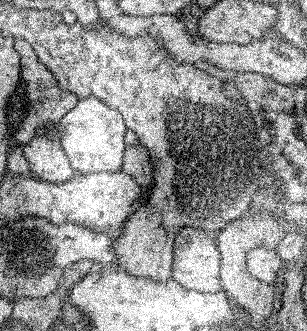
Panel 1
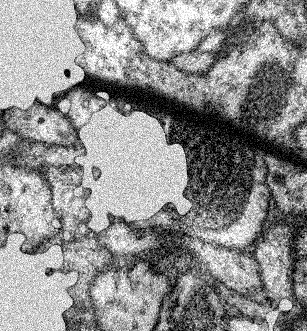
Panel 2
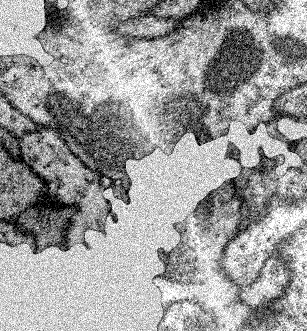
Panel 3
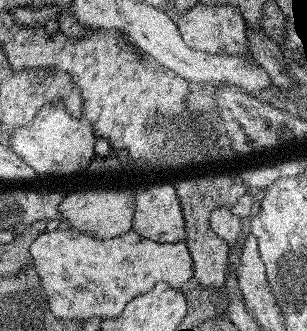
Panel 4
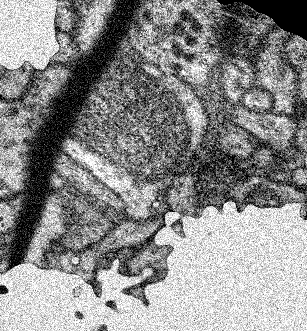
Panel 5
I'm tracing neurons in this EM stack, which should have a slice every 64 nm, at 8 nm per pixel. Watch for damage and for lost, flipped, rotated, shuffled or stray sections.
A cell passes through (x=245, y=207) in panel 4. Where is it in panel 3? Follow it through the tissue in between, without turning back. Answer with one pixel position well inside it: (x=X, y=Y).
(x=275, y=277)

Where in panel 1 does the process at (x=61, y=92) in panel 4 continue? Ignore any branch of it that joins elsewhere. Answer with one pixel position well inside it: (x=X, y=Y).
(x=47, y=102)

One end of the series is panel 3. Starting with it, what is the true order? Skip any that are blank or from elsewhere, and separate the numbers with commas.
3, 2, 5, 1, 4

